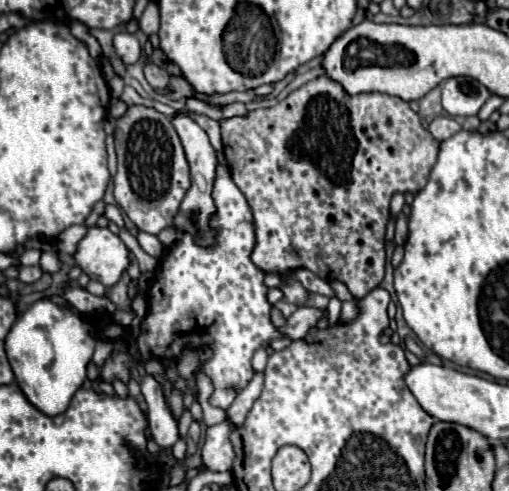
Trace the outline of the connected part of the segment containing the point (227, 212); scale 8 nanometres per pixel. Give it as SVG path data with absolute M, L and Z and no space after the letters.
M218 164L216 168L212 198L216 212L210 216L210 228L216 232L216 242L202 248L194 242L192 234L184 234L182 240L168 250L164 266L158 267L155 281L146 292L148 314L140 322L136 348L140 362L152 358L164 362L166 380L172 388L180 394L192 390L194 396L198 396L196 374L192 374L190 380L184 380L176 370L176 360L184 348L210 348L212 356L198 372L204 372L212 380L214 392L210 404L228 410L236 394L254 376L250 364L254 352L284 334L270 320L272 304L268 302L268 286L264 284L266 272L250 260L256 244L252 210L244 194L232 182L226 164Z

